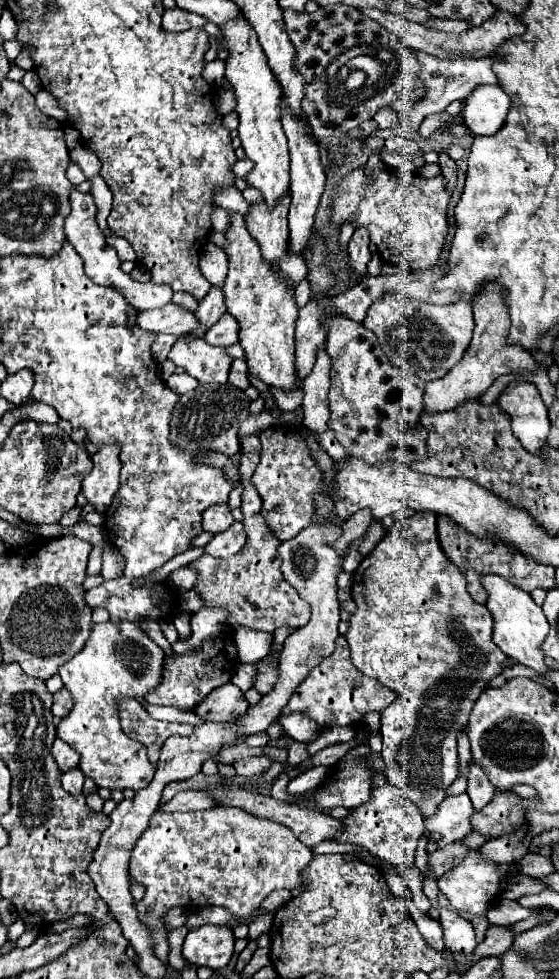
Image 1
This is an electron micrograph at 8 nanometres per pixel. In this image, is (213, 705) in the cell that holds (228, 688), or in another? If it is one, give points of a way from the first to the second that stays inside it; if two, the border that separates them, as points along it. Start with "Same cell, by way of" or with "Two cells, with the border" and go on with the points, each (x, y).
Same cell, by way of (225, 700)

